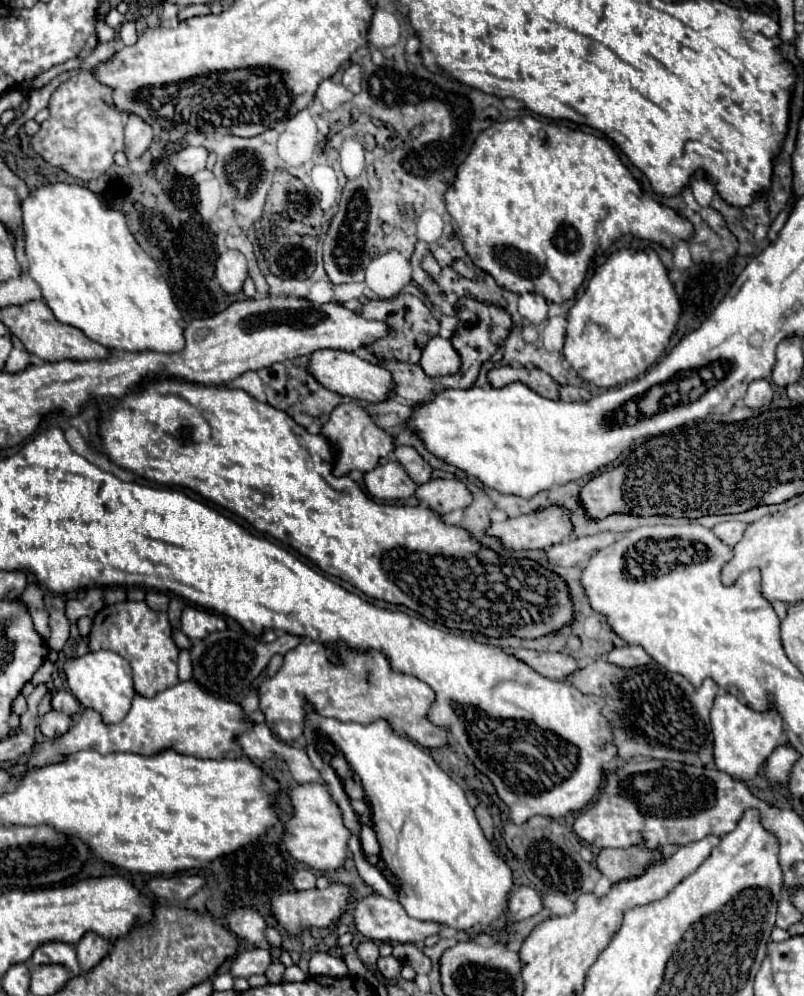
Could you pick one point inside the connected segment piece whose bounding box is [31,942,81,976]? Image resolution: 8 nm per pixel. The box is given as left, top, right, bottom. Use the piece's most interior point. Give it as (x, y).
(55, 952)

